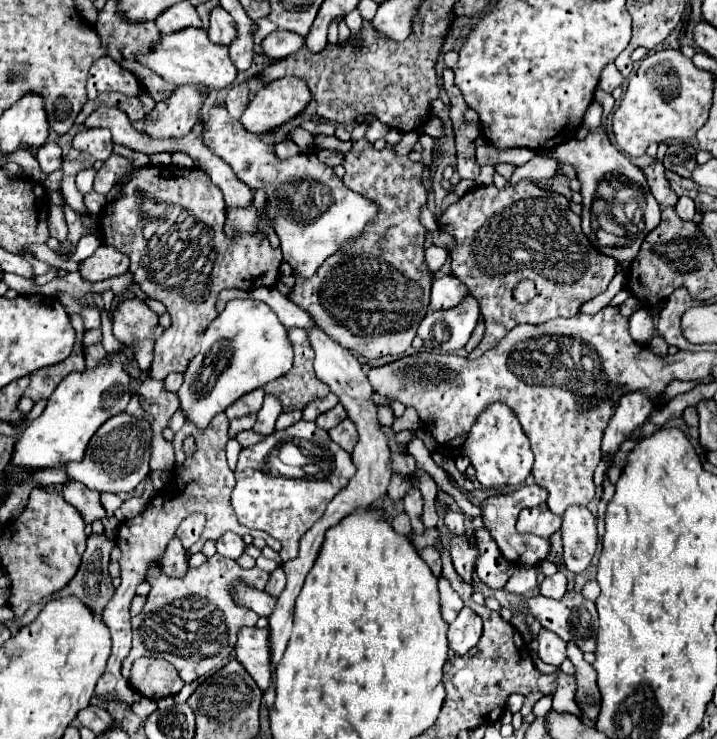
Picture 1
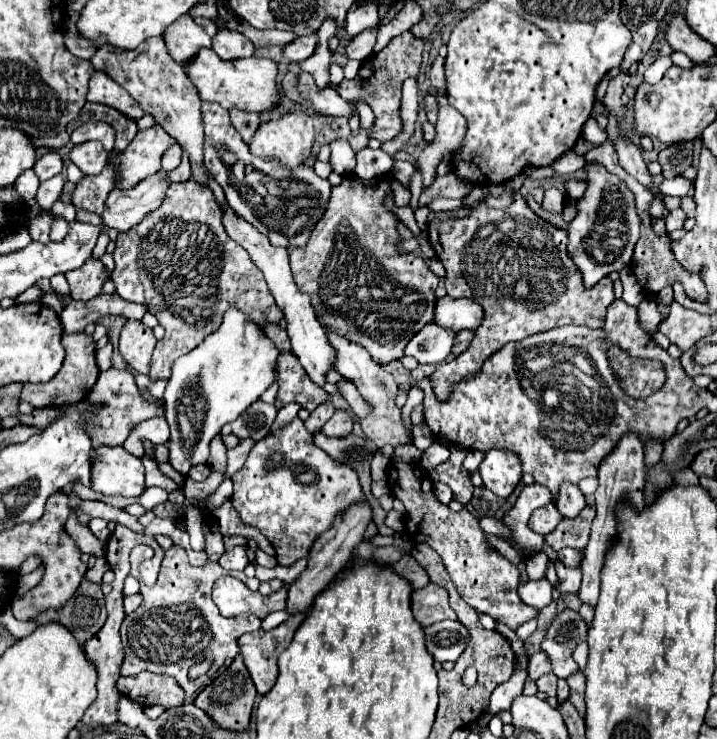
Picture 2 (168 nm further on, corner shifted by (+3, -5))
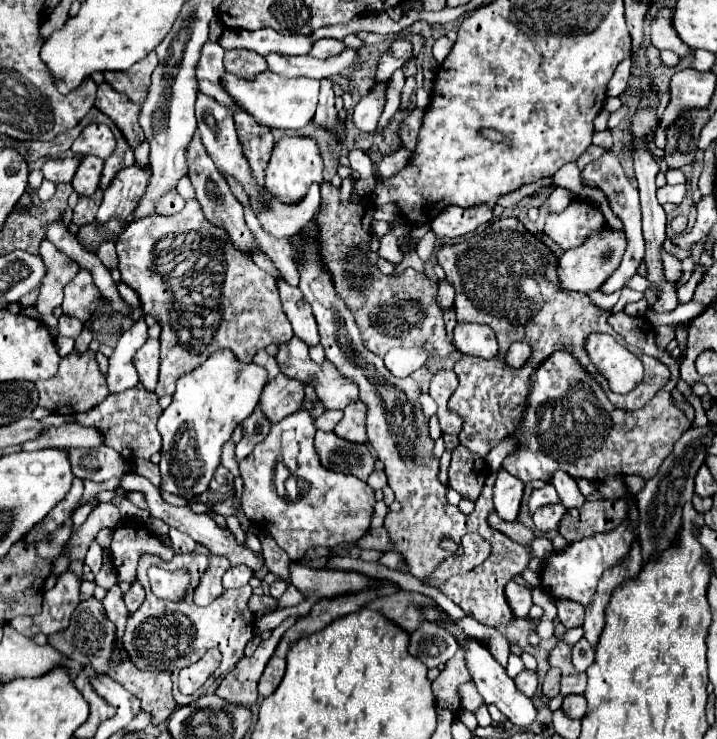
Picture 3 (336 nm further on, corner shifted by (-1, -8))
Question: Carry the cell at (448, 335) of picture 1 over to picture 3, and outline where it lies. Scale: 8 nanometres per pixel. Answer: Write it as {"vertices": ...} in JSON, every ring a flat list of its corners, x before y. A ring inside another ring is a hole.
{"vertices":[[419,346,419,348,393,348,385,354,385,366,391,370,391,374,395,374,399,378,405,378,411,372,419,370,421,366,425,366,431,356,433,354,425,346]]}

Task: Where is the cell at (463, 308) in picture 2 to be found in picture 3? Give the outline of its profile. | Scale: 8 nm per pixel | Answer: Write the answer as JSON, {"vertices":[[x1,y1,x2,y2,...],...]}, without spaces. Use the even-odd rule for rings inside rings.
{"vertices":[[459,322,453,330,453,344,463,354,473,354,481,358,493,358,497,354,497,338,493,330,485,324]]}

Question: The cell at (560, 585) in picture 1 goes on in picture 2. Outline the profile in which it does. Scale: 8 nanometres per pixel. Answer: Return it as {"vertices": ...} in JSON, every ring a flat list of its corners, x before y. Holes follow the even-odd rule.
{"vertices":[[547,579,527,581,527,583,519,585,519,589,517,589,521,601,535,609,543,609,545,605,551,603,551,591,553,591,553,585]]}

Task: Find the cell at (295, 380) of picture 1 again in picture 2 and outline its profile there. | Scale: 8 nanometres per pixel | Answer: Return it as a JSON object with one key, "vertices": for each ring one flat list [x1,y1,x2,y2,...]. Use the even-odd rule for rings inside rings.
{"vertices":[[293,353,279,355,277,383,279,383,279,391,275,399,277,409,295,401,303,405,307,411,313,411,317,405,327,401,327,393,309,379,309,375,301,367,301,363,297,363,297,357]]}

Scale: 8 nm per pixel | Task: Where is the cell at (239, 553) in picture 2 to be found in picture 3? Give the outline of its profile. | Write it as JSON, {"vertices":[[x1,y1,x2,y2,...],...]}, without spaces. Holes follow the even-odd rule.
{"vertices":[[231,566,223,576,223,586,225,588,245,586,251,576,253,576,253,570,249,570,247,566]]}

